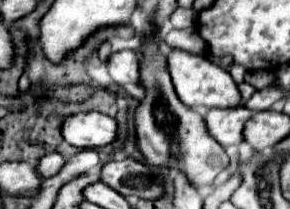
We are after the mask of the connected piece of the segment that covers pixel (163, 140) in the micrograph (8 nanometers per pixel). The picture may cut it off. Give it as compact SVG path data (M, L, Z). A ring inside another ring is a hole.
M152 37L144 39L142 45L142 87L146 89L146 99L136 111L136 133L138 147L146 157L148 165L166 165L172 163L176 169L184 171L192 183L202 189L210 185L220 171L228 167L228 155L216 139L210 139L206 131L206 121L200 113L184 107L174 93L170 75L166 71L166 57L158 51ZM158 55L158 57L154 57Z

